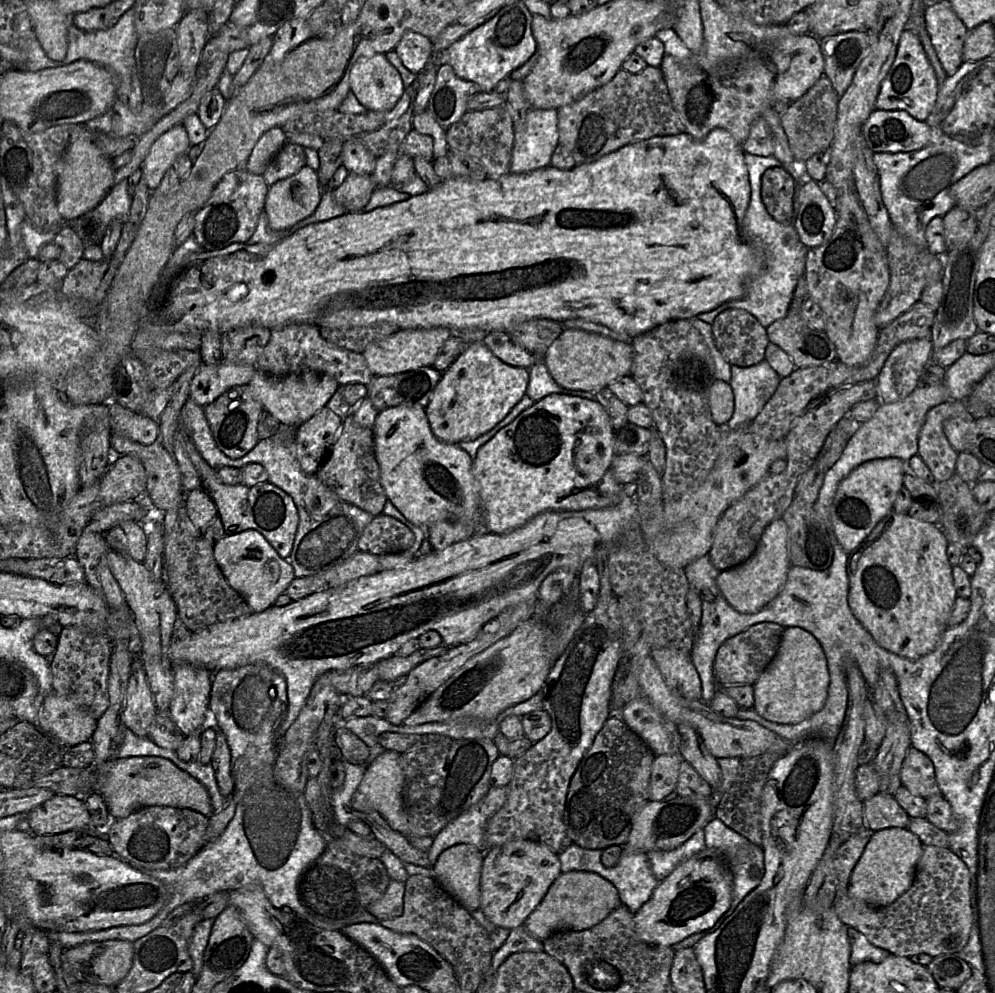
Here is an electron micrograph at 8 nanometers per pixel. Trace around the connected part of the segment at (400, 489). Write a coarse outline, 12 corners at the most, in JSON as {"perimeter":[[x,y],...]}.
{"perimeter":[[424,407],[377,415],[381,485],[409,521],[486,531],[472,459]]}

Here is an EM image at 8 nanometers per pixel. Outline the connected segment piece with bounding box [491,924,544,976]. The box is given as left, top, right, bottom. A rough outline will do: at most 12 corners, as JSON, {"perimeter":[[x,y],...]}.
{"perimeter":[[522,924],[511,929],[495,951],[491,973],[517,952],[544,951],[542,941],[531,936]]}

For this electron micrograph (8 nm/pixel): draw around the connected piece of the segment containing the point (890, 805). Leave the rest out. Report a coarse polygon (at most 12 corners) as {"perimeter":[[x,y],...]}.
{"perimeter":[[892,795],[863,801],[866,827],[907,828],[910,817]]}

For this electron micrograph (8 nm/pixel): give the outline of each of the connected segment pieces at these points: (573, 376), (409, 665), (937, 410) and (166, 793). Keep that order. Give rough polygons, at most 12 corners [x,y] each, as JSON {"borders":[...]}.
{"borders":[[[566,329],[543,361],[562,388],[595,393],[631,376],[634,350]],[[440,644],[376,663],[379,681],[393,682],[424,661],[444,654]],[[949,400],[933,407],[919,434],[918,455],[934,484],[956,473],[958,452],[944,423],[965,409]],[[114,757],[94,792],[112,819],[169,806],[213,816],[206,787],[170,759]]]}

